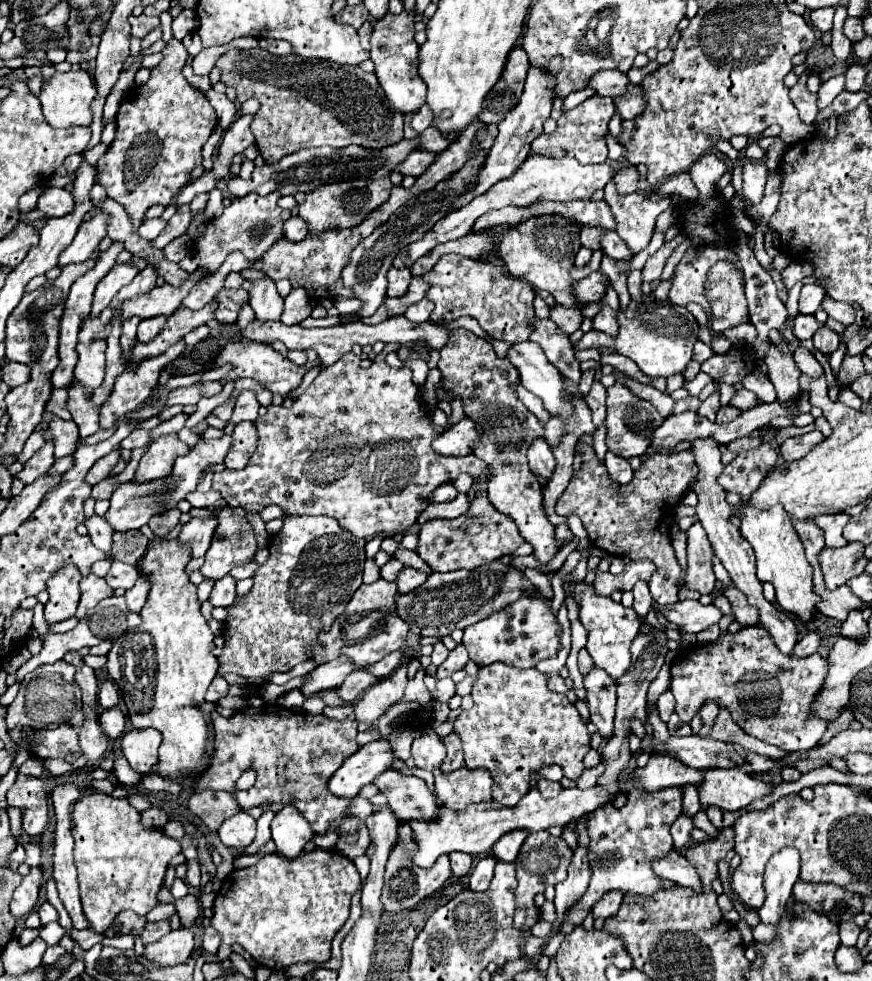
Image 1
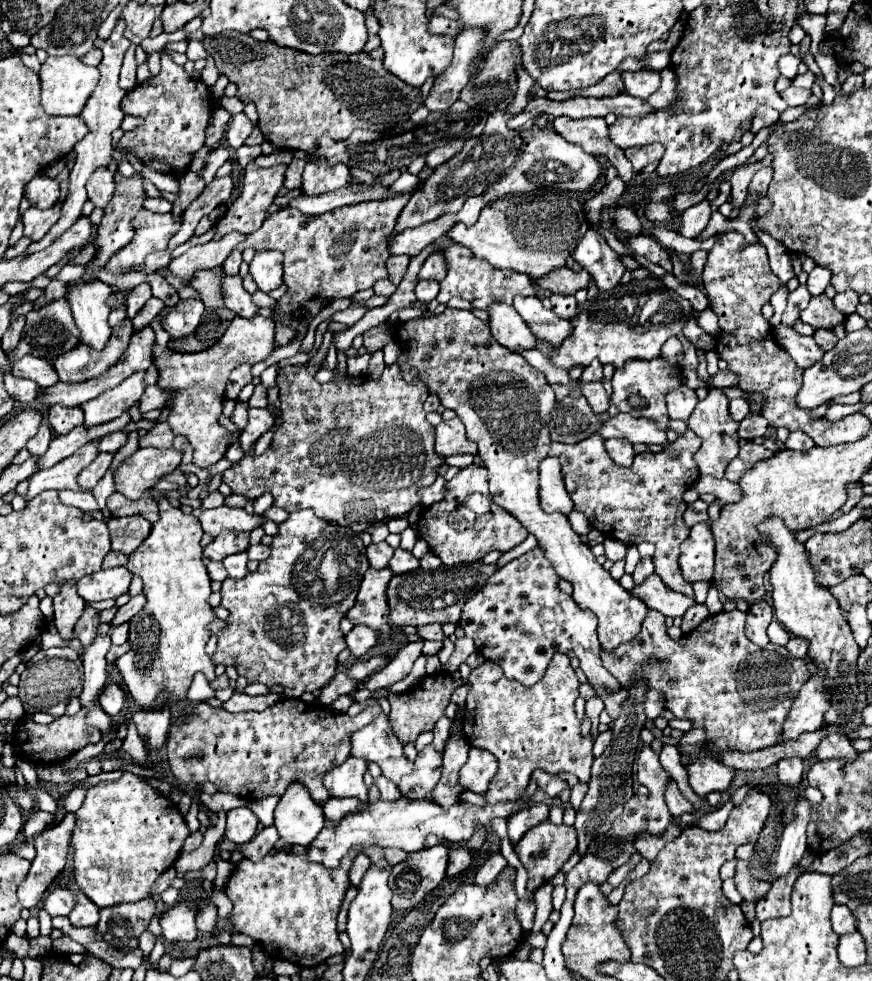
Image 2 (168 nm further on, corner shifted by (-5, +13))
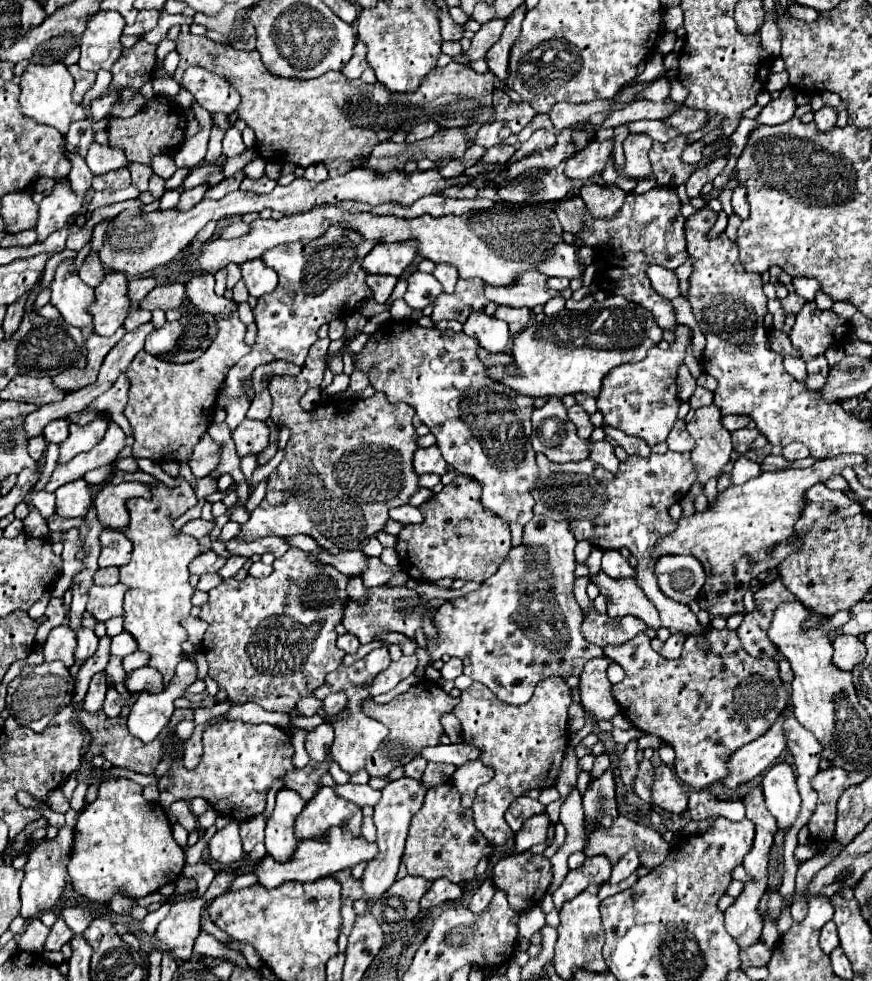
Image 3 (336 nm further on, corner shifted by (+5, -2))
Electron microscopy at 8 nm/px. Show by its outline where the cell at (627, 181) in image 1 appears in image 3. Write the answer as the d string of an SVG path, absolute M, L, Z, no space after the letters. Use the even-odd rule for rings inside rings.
M630 133L624 139L624 155L626 163L622 173L632 179L646 179L652 175L652 165L648 161L648 151L652 147L652 139L648 135Z

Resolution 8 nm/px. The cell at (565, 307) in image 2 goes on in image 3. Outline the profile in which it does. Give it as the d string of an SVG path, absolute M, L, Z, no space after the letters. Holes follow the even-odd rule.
M558 295L558 299L550 299L550 303L544 305L544 315L546 315L546 317L554 317L554 315L558 315L562 309L564 309L564 297Z

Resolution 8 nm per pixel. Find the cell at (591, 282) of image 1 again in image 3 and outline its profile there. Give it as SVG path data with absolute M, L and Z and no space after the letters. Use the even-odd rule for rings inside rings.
M532 271L530 275L522 275L514 287L490 287L486 285L486 297L498 305L508 307L528 307L534 309L538 305L544 305L552 297L560 295L554 289L546 287L546 275Z

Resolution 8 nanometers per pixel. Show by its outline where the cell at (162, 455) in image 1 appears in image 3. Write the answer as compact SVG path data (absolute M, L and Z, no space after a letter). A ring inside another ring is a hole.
M122 481L118 485L104 485L98 495L94 497L94 507L102 525L108 527L122 527L128 523L128 507L126 501L130 497L150 499L150 485L140 481Z

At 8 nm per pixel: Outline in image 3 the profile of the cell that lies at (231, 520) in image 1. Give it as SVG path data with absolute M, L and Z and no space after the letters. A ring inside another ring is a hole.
M208 551L208 553L202 553L198 555L192 563L190 563L190 573L194 575L206 575L206 573L218 573L218 569L226 563L224 557L216 555L214 551Z

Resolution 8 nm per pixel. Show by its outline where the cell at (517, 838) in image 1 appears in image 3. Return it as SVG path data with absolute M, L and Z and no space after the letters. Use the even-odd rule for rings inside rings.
M546 813L542 815L534 815L530 819L524 821L522 829L514 835L514 843L516 843L516 853L522 853L526 849L530 849L532 845L544 843L546 841L546 831L548 831L550 819Z

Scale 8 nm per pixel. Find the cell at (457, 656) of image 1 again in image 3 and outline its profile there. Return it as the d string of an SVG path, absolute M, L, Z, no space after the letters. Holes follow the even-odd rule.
M452 657L448 663L444 663L444 667L440 669L440 675L444 681L450 681L450 679L456 679L458 675L462 675L462 659Z

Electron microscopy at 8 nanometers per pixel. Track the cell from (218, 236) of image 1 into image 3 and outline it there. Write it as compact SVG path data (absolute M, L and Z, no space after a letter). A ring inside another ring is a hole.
M262 175L260 179L242 179L242 183L240 183L240 189L242 191L260 191L260 193L270 193L272 189L276 187L276 181L272 181L272 179L268 179L266 175Z

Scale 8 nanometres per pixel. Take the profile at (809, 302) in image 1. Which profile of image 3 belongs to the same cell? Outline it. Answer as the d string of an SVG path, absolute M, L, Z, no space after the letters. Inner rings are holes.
M794 277L792 285L794 285L794 291L800 297L804 297L806 301L814 301L814 297L816 297L816 293L820 289L818 279L812 279L812 277Z

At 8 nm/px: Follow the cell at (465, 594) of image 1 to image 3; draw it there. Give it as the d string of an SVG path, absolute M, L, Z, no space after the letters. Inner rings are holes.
M382 585L382 587L370 589L370 601L366 603L366 607L362 607L362 611L358 611L358 607L354 607L354 601L350 601L346 605L342 625L346 627L346 631L350 635L356 635L360 639L360 643L370 643L370 641L376 639L376 635L388 633L388 631L396 631L396 633L402 633L406 637L414 637L416 631L422 629L422 617L430 615L430 619L434 619L440 605L444 605L444 603L446 603L446 599L424 601L416 593L416 589Z

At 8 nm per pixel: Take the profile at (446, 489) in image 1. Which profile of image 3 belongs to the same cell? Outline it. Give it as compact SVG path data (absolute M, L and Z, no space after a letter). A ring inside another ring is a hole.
M400 505L400 507L394 507L390 509L390 517L394 521L400 521L400 523L422 523L422 511L418 507L412 507L412 505Z

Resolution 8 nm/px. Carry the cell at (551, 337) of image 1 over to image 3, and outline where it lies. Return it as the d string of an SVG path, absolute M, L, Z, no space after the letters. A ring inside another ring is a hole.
M498 307L494 313L496 319L502 319L510 325L510 333L518 335L528 327L528 309L512 309L512 307Z

